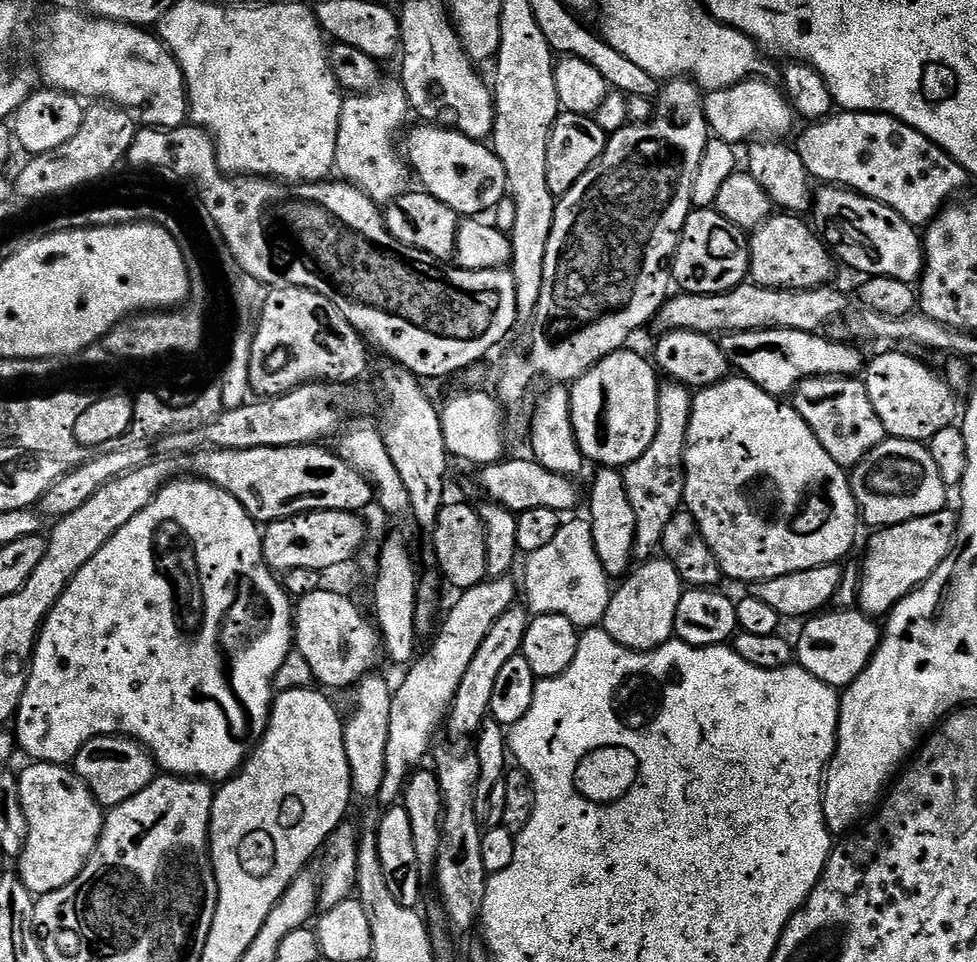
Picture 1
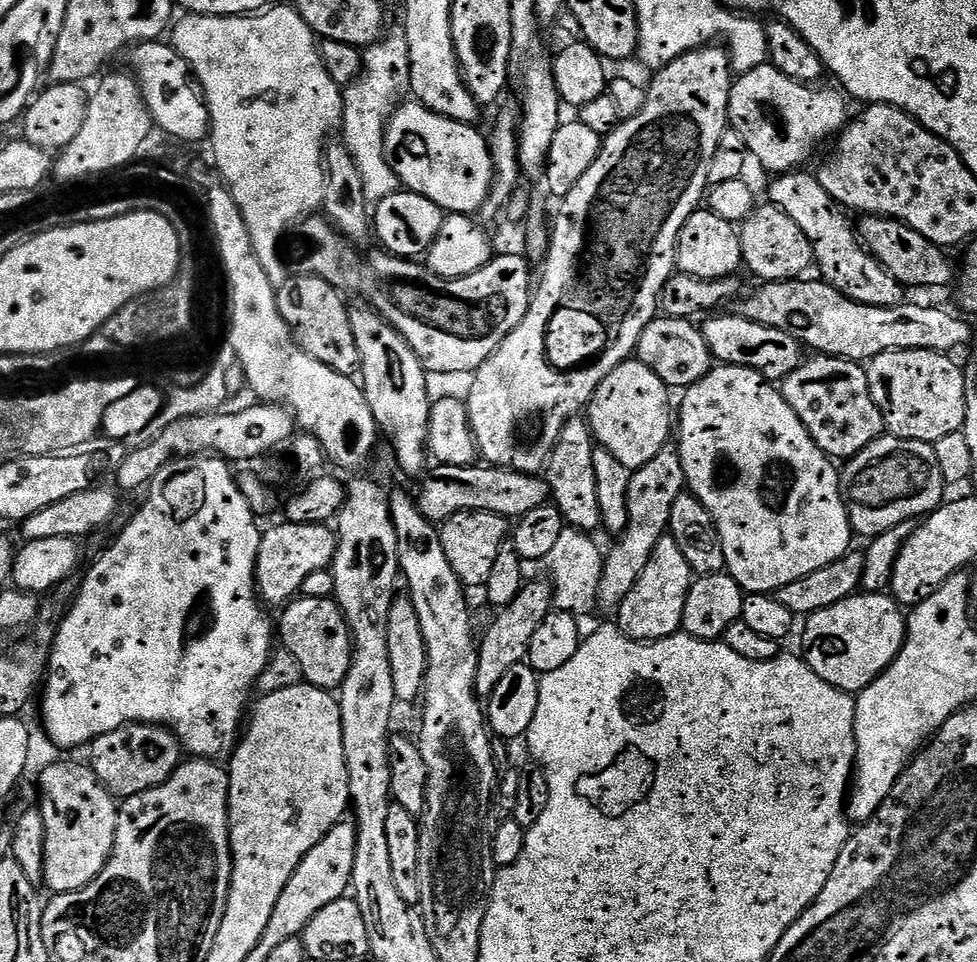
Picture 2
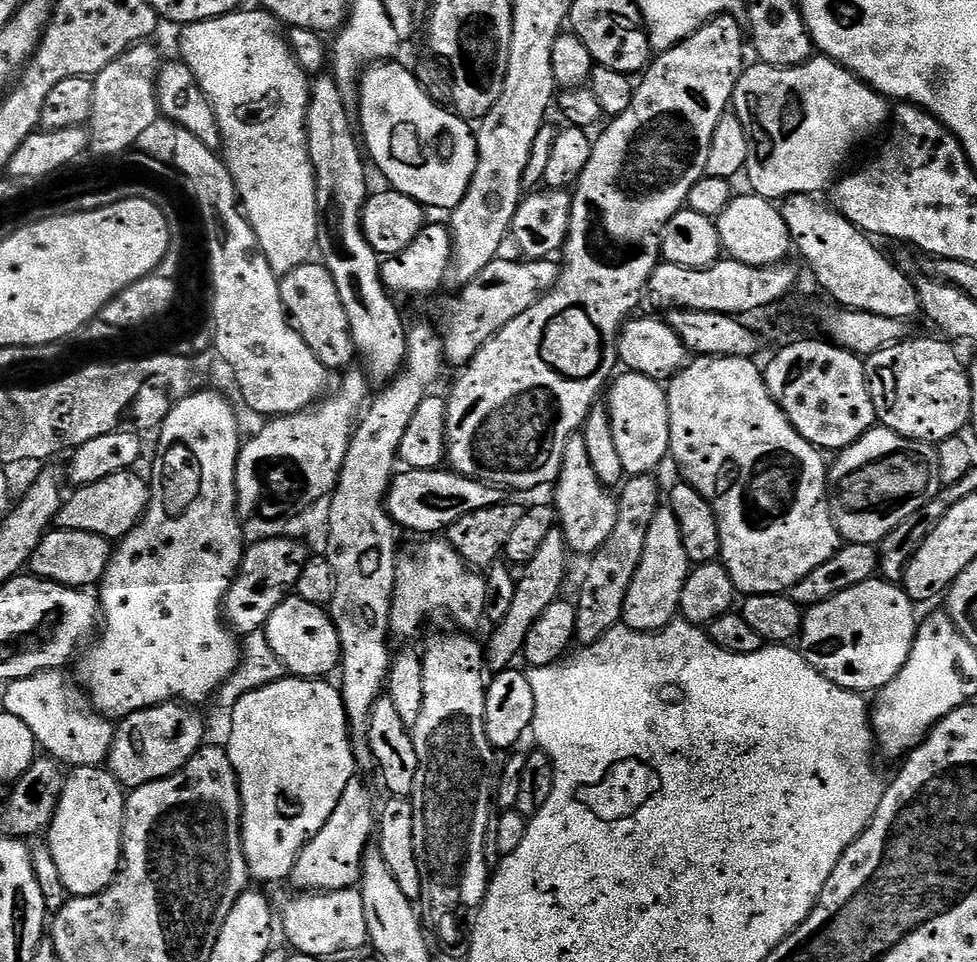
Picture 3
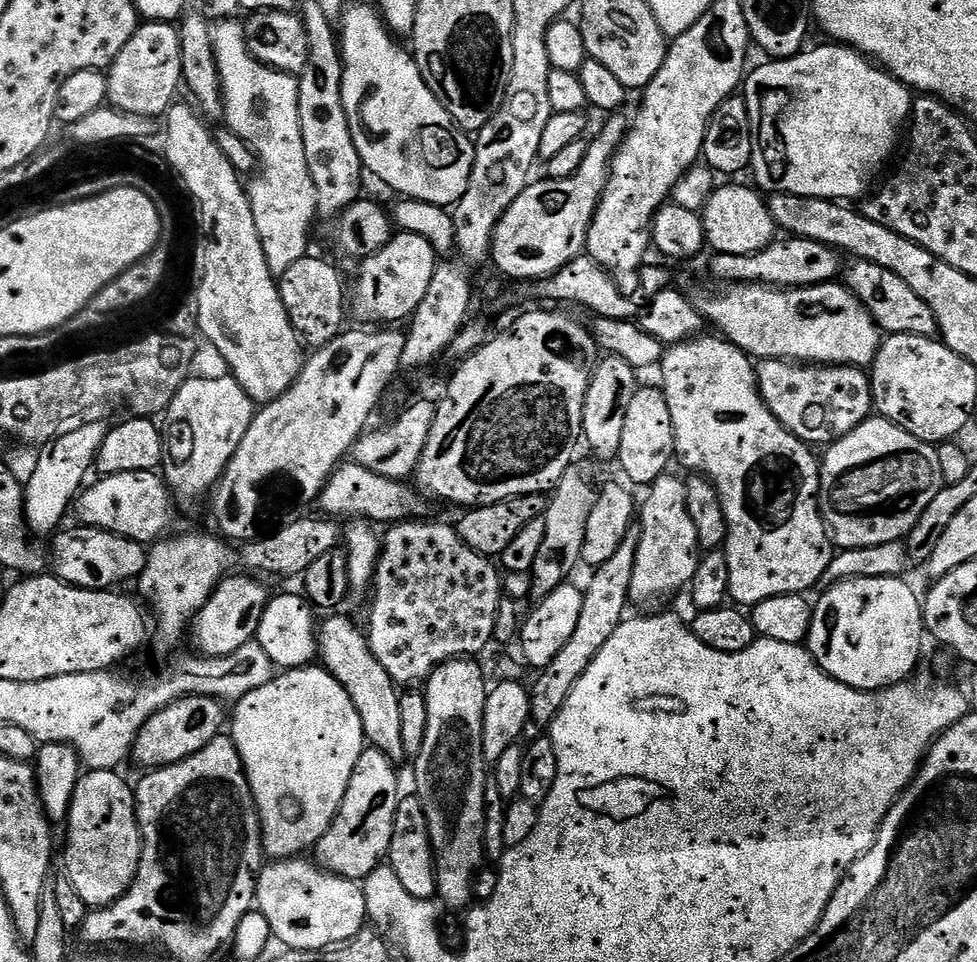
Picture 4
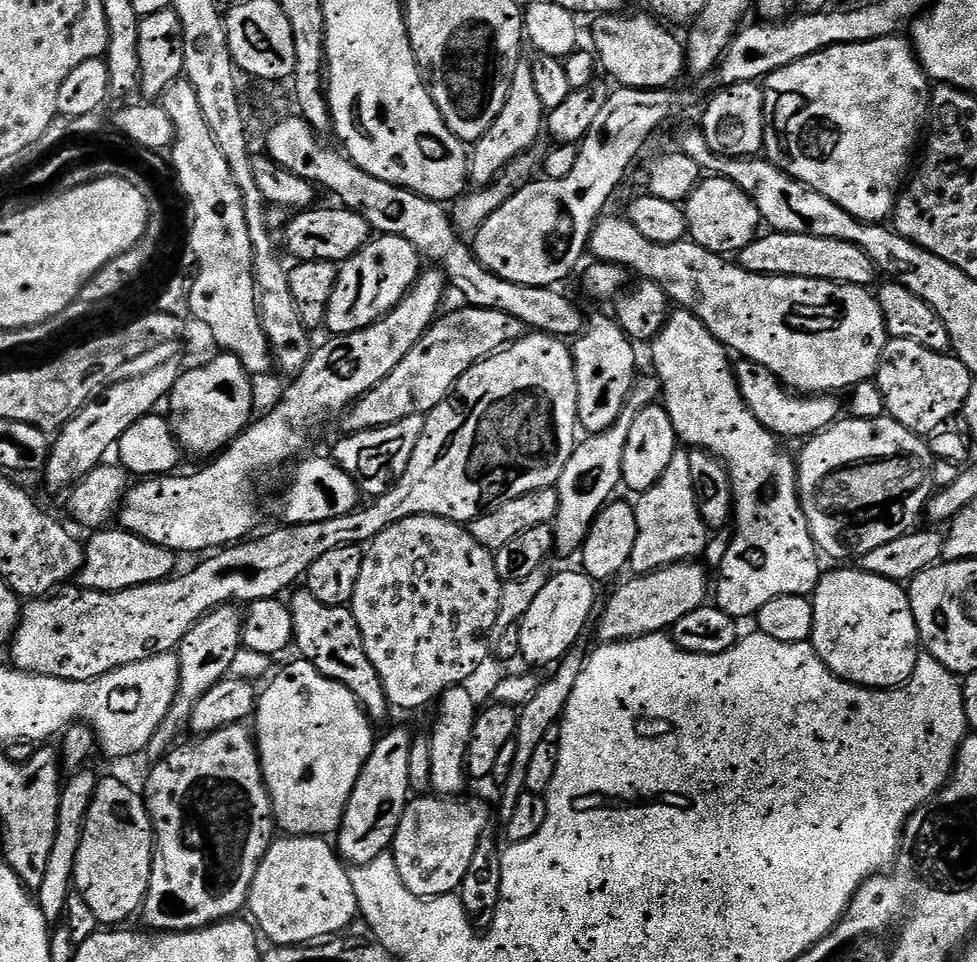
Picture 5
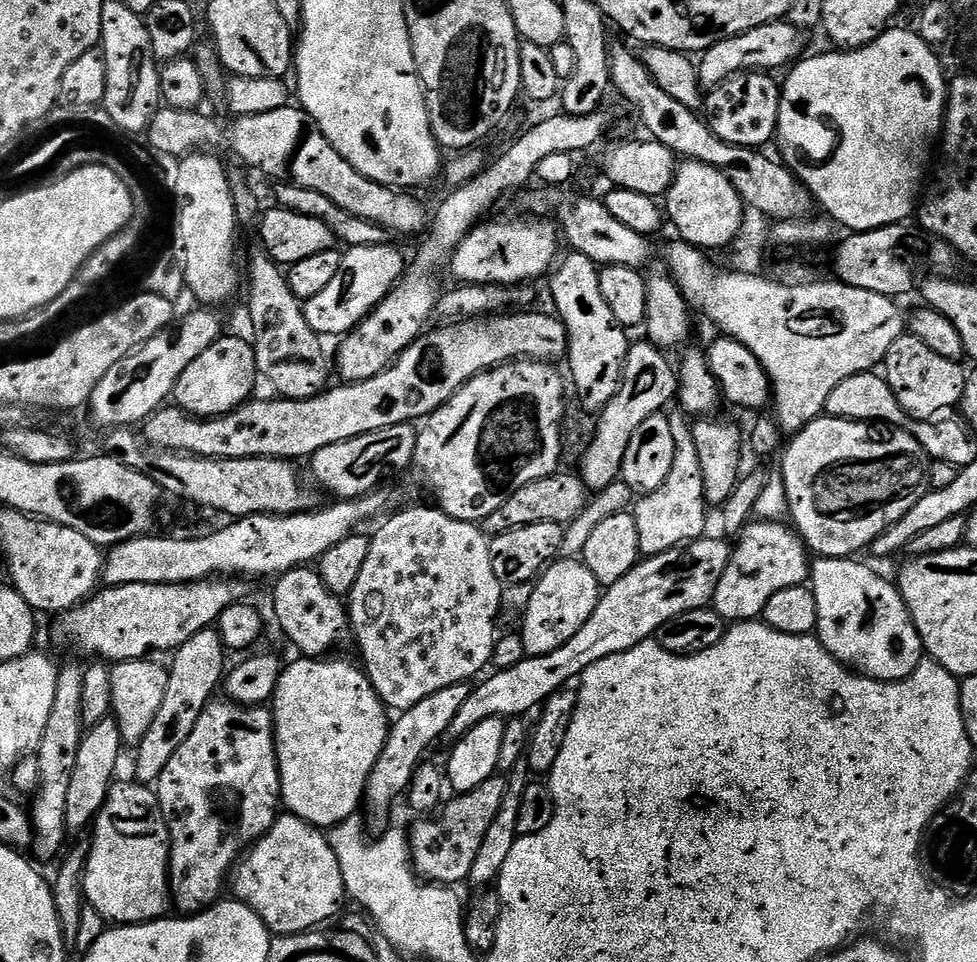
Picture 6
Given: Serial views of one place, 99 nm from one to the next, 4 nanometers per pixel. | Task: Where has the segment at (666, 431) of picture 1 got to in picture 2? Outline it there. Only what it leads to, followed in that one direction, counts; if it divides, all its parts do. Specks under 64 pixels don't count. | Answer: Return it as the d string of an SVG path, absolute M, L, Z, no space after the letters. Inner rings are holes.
M666 446L646 462L646 466L635 469L628 478L628 521L626 528L618 533L616 545L607 549L604 565L600 571L600 581L596 584L596 602L602 609L619 609L620 603L630 594L634 582L646 570L646 562L650 562L650 554L654 554L654 546L668 532L670 510L680 493L685 491L686 481L680 453L675 447Z

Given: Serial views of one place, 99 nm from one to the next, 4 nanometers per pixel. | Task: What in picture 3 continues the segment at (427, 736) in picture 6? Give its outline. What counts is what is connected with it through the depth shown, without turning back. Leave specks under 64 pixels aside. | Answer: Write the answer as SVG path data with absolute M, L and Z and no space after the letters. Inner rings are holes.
M353 778L346 786L346 790L342 790L342 798L338 798L338 806L334 806L334 814L330 814L326 826L322 826L322 830L318 830L318 834L314 834L314 838L308 841L308 845L301 850L290 877L290 884L304 894L337 892L347 888L356 888L360 882L364 851L373 843L377 828L378 800L376 804L371 790L360 781L360 778Z

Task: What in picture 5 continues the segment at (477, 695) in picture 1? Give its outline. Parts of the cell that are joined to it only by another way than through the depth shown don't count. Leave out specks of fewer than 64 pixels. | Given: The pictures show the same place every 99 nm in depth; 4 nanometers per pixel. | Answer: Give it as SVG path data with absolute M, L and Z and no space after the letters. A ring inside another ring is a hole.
M654 374L637 375L618 422L614 422L610 430L593 432L584 438L588 440L581 439L577 443L574 454L570 454L570 462L566 462L562 470L560 481L554 485L558 494L558 514L551 525L556 539L555 551L557 553L572 556L575 552L577 555L583 549L584 540L590 534L596 515L617 495L616 487L618 489L621 487L624 479L622 458L626 454L626 438L630 438L630 426L634 426L634 418L642 410L657 403L661 396L660 379L657 376Z

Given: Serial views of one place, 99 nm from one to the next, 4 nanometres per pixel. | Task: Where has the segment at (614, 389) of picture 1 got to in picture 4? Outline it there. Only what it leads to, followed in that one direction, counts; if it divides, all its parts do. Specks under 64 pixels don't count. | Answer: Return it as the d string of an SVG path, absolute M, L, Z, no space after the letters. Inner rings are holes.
M637 387L634 398L626 406L626 422L622 426L622 446L618 465L636 484L651 486L659 476L669 471L668 463L673 463L674 426L670 418L670 406L659 387Z

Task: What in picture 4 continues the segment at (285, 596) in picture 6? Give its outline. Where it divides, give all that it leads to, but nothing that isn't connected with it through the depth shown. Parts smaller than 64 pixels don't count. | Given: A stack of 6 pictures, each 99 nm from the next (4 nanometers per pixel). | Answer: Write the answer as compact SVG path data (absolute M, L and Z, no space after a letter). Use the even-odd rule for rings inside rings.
M328 614L325 615L328 616L325 620L321 619L319 621L316 634L316 650L319 663L344 687L346 694L350 694L350 698L362 718L365 741L371 747L377 748L382 754L386 754L386 758L391 760L393 764L403 765L402 762L405 763L406 757L402 746L402 721L398 711L401 689L392 681L390 674L386 674L386 670L382 670L382 662L378 662L378 658L374 658L374 654L368 645L365 629L363 627L355 628L348 616L336 615L340 614Z

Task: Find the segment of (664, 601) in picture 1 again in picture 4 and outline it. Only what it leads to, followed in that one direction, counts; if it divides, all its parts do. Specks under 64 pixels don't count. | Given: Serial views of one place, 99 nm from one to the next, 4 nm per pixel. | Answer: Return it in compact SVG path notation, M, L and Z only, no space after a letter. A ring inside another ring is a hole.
M665 474L647 489L648 497L644 504L638 508L638 527L640 530L640 541L638 542L638 554L634 558L634 574L630 578L629 601L636 604L640 610L644 610L647 604L656 604L667 596L675 594L679 588L687 589L694 578L694 570L698 570L698 562L702 555L702 549L698 542L698 532L694 530L694 522L690 519L690 512L686 510L686 492L684 480L681 477Z

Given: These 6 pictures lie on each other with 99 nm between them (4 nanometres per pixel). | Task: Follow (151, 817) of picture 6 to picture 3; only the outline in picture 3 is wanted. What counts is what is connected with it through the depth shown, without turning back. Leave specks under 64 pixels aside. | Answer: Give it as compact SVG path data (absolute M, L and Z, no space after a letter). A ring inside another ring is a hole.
M103 767L72 768L67 773L58 810L46 833L46 847L50 850L50 854L54 854L54 863L58 865L58 874L62 874L62 882L69 897L93 896L115 882L124 854L125 799L124 785L118 783L112 777L112 773Z

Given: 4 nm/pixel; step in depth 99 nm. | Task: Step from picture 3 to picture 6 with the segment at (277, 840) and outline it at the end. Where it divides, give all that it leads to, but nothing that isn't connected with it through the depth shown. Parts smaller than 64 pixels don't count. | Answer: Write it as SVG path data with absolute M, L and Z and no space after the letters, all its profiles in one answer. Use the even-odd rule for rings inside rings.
M296 658L292 665L285 667L280 674L280 681L276 687L276 694L270 701L272 719L276 721L276 757L280 763L280 798L283 807L289 813L304 819L313 827L321 830L331 830L335 824L340 824L346 818L357 815L361 811L364 791L368 780L380 757L384 755L384 749L388 746L390 735L390 712L380 701L380 695L374 690L374 686L368 681L368 673L363 667L347 664L344 660L336 660L331 664L328 658Z

